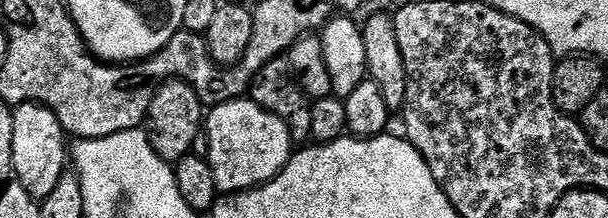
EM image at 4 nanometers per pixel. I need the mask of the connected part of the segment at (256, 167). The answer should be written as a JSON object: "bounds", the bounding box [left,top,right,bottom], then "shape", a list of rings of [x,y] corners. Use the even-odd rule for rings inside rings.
{"bounds":[205,97,293,193],"shape":[[[249,97],[218,103],[205,115],[205,134],[209,141],[207,164],[213,169],[213,181],[217,181],[220,193],[226,187],[236,191],[249,191],[261,187],[275,178],[293,154],[291,134],[273,113],[261,109]]]}

